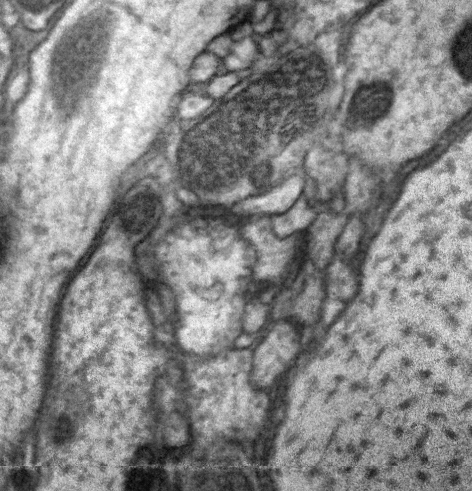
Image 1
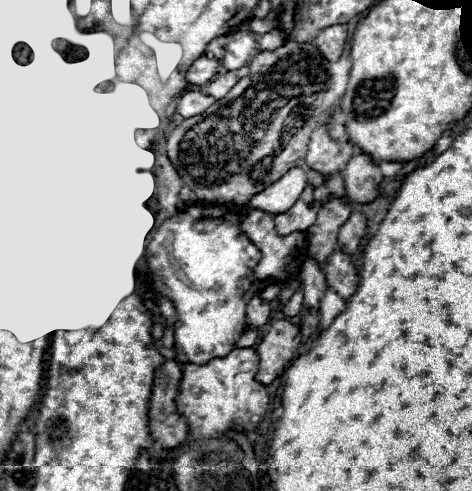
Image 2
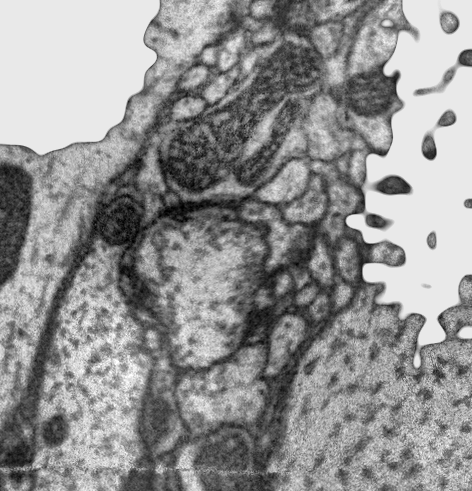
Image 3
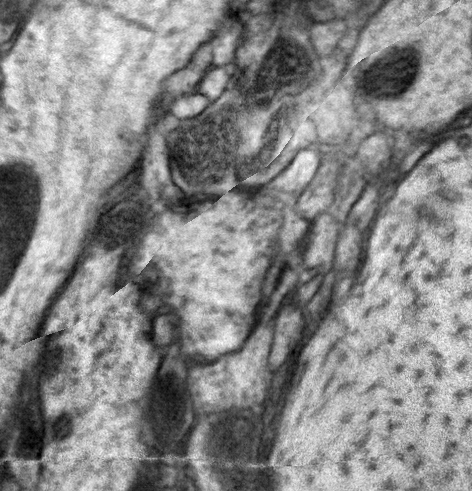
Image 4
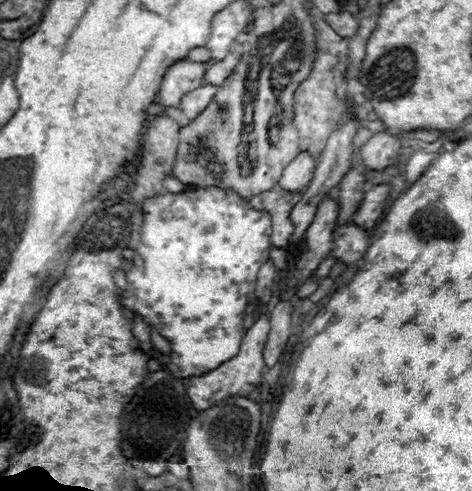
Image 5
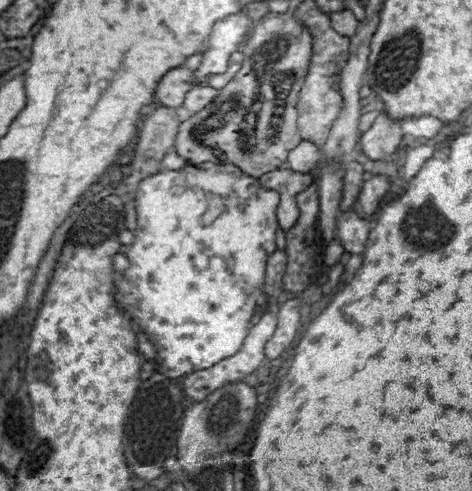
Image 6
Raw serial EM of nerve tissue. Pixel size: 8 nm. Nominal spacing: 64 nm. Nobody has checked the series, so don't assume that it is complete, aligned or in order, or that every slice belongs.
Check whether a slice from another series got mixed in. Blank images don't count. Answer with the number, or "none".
none

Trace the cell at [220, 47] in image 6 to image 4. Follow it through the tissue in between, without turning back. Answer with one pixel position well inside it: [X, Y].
[228, 38]

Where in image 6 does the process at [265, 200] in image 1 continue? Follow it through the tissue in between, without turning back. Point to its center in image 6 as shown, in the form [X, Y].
[306, 157]

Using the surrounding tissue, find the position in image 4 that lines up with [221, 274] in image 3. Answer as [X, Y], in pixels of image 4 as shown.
[234, 262]

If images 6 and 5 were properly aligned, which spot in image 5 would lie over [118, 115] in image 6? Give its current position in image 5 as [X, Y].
[116, 118]

